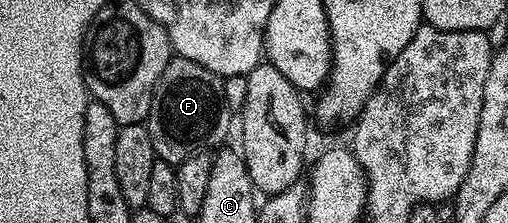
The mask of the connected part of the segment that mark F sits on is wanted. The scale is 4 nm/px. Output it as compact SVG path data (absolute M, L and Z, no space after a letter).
M170 58L153 92L153 108L147 120L151 145L160 162L176 165L192 155L220 148L226 142L231 112L225 105L221 84L222 80L203 65L190 59Z

